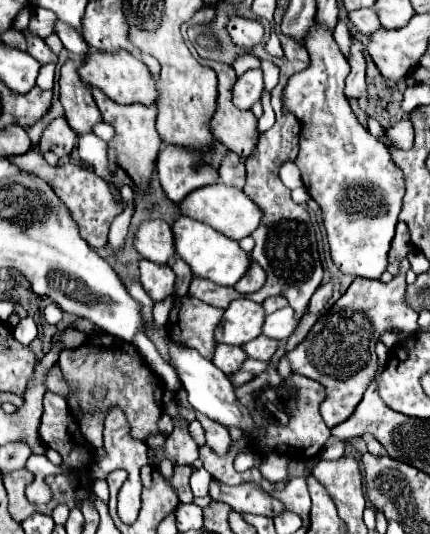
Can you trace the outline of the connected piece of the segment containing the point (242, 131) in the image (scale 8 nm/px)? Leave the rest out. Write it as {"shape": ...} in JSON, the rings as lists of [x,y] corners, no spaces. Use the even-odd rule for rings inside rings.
{"shape":[[[216,63],[218,73],[218,107],[210,121],[212,135],[224,143],[230,151],[238,151],[248,157],[256,143],[256,117],[252,111],[242,111],[232,103],[232,87],[236,83],[236,73],[232,67]]]}

